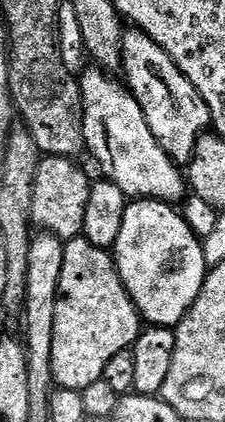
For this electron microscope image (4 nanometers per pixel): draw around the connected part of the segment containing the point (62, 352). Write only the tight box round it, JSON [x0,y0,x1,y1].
[49,237,143,390]

